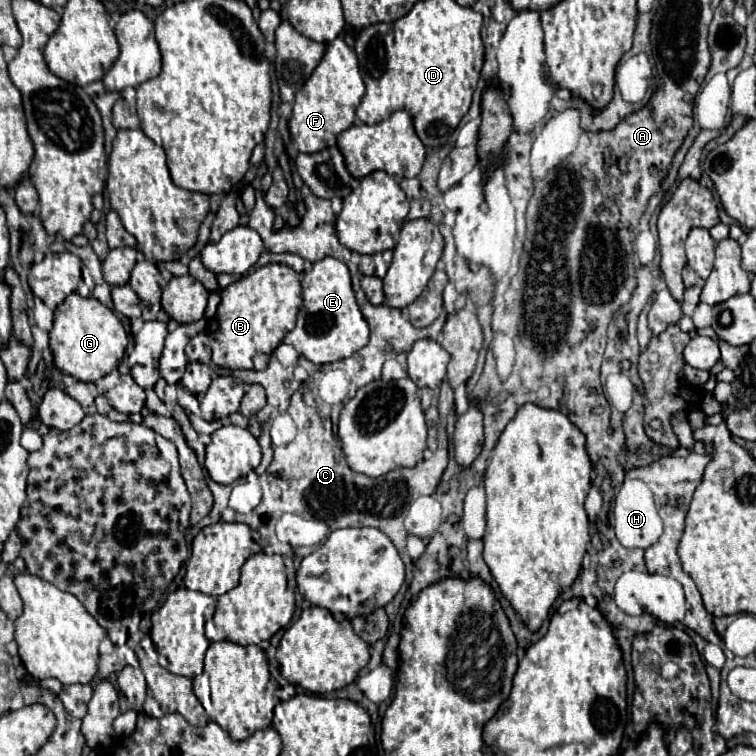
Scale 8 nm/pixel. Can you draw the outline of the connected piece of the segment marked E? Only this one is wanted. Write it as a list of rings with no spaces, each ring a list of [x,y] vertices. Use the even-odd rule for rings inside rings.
[[[324,257],[322,261],[316,261],[312,271],[304,273],[302,289],[304,305],[298,313],[296,327],[284,337],[284,343],[296,347],[300,355],[316,365],[346,359],[368,343],[368,323],[364,321],[354,299],[350,273],[342,261],[334,257]]]

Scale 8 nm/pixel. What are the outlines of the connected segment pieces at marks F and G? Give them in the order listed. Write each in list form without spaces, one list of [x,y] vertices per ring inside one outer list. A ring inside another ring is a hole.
[[[342,37],[328,43],[328,49],[306,81],[306,85],[296,93],[296,103],[288,129],[292,139],[298,143],[300,153],[318,153],[322,149],[336,145],[336,135],[346,131],[356,117],[356,107],[364,97],[364,81],[358,71],[358,59],[352,47],[344,43]]]
[[[72,293],[58,309],[54,311],[54,327],[50,331],[50,349],[54,355],[54,365],[84,383],[96,383],[100,377],[108,375],[118,367],[128,345],[128,335],[120,319],[104,307],[94,297],[80,297]]]

